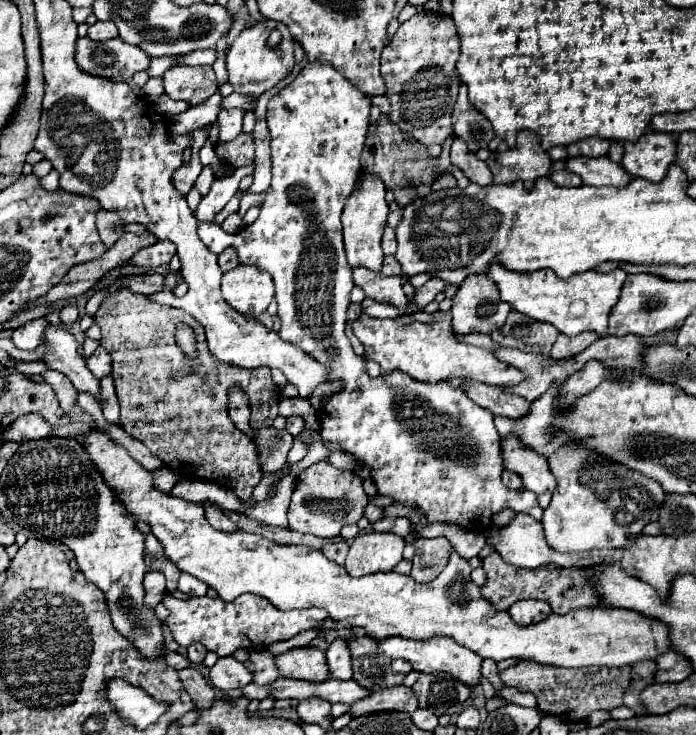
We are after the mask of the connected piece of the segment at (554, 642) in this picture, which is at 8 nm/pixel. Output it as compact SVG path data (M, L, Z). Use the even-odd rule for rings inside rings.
M91 424L89 430L91 432L83 442L83 448L87 450L89 458L95 462L103 480L115 492L119 502L125 506L125 510L135 520L143 520L151 526L151 532L163 544L167 558L175 562L175 566L181 572L189 572L199 580L207 582L211 588L217 590L217 594L223 600L235 600L237 596L251 592L267 598L279 610L315 606L325 610L329 618L335 622L345 622L349 626L365 628L367 636L377 640L387 636L405 636L415 640L427 640L435 634L451 636L455 642L477 652L481 658L491 658L495 662L501 662L505 658L529 658L539 664L561 666L561 668L581 668L581 666L621 668L621 666L633 666L641 660L657 660L661 654L673 650L669 642L669 626L645 614L639 614L635 610L621 610L621 608L607 608L607 606L593 608L593 610L573 610L563 616L551 614L545 622L539 622L537 626L525 626L525 628L517 626L507 612L493 610L493 606L481 596L481 588L475 586L471 580L467 580L471 574L471 566L465 558L457 554L455 548L451 548L451 556L445 570L435 580L427 584L419 584L411 576L403 576L397 572L377 572L377 574L353 578L345 572L343 566L331 562L319 550L313 550L309 546L281 546L263 536L247 534L247 532L235 532L235 534L217 532L209 526L201 504L187 502L183 498L175 498L155 490L151 484L151 472L147 472L139 462L135 462L125 448L121 448L107 434L103 434L97 424Z

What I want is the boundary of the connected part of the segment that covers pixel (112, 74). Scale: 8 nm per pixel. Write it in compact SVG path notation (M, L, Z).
M89 36L77 38L75 44L77 66L93 76L103 76L109 80L127 80L139 70L149 68L149 54L129 46L121 38L95 42Z

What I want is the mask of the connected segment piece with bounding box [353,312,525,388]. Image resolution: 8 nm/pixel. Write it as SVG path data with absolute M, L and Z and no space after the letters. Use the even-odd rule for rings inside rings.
M435 312L435 322L431 324L421 324L421 322L401 324L397 320L389 320L389 318L381 320L381 318L371 318L367 314L361 314L359 320L353 324L353 332L365 346L363 356L367 360L379 362L383 372L403 370L411 378L417 378L421 382L449 380L453 386L463 388L463 380L477 380L477 382L495 384L495 386L513 386L521 382L525 376L517 368L505 362L499 362L491 350L459 344L451 330L449 312L447 314Z

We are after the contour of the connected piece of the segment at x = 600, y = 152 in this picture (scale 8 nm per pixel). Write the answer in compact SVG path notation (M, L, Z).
M585 138L567 146L569 156L605 156L607 150L609 150L609 140L601 138Z

